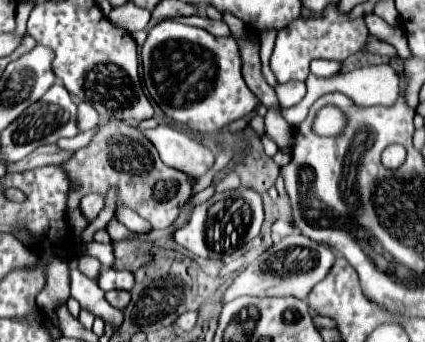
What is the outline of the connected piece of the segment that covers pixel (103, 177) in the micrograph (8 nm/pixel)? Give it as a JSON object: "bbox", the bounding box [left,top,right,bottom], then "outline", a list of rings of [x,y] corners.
{"bbox":[62,122,192,228],"outline":[[[126,122],[104,124],[94,140],[80,148],[62,168],[68,172],[70,180],[80,184],[80,188],[68,196],[68,210],[76,208],[80,198],[88,192],[100,192],[106,196],[108,188],[114,184],[118,186],[118,204],[134,208],[152,224],[152,228],[168,228],[178,218],[180,206],[192,196],[192,178],[166,166],[146,136]]]}

